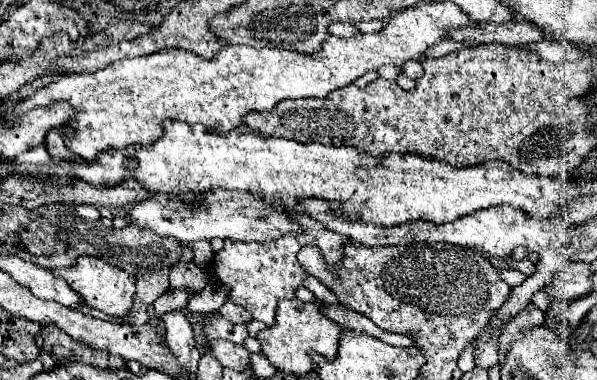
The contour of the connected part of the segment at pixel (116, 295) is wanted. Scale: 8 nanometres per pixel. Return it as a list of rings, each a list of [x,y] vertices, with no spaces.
[[[86,255],[86,257],[80,257],[72,267],[56,269],[54,273],[58,277],[64,277],[68,281],[68,285],[82,295],[84,303],[98,309],[98,311],[104,311],[108,315],[124,317],[132,309],[134,291],[136,291],[136,277],[124,273],[120,267],[114,267],[114,265],[110,265],[110,263],[102,261],[102,259]]]

